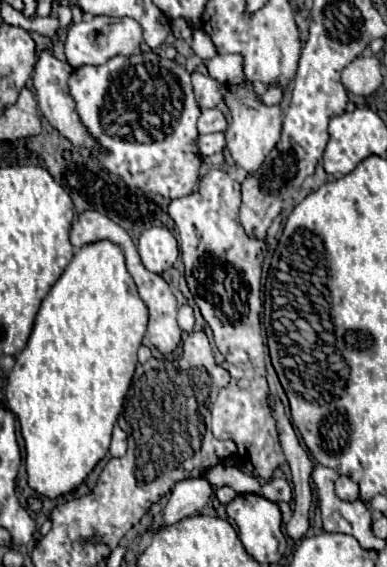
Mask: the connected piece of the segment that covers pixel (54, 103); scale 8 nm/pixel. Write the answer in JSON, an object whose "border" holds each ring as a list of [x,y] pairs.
{"border":[[[43,49],[37,55],[37,63],[35,63],[35,71],[33,71],[33,85],[35,85],[35,93],[37,93],[37,103],[39,103],[39,109],[41,109],[43,117],[55,129],[59,129],[61,135],[65,135],[75,147],[87,149],[89,153],[95,153],[97,151],[95,139],[87,133],[87,129],[81,125],[77,113],[73,111],[73,97],[69,95],[69,89],[67,89],[67,79],[71,75],[71,71],[73,69],[67,63],[59,61],[49,49]]]}

